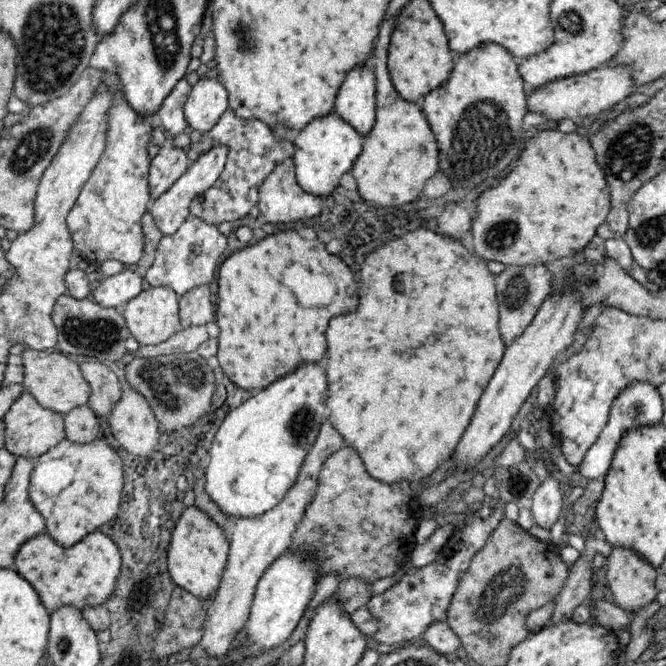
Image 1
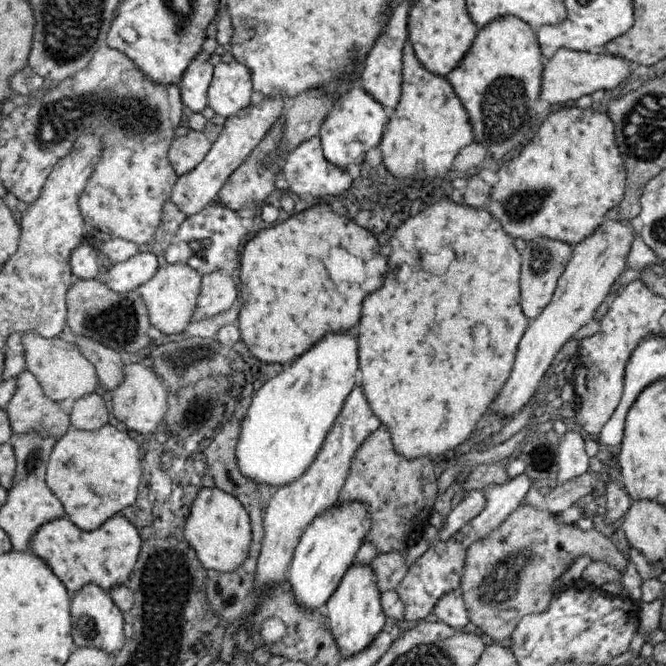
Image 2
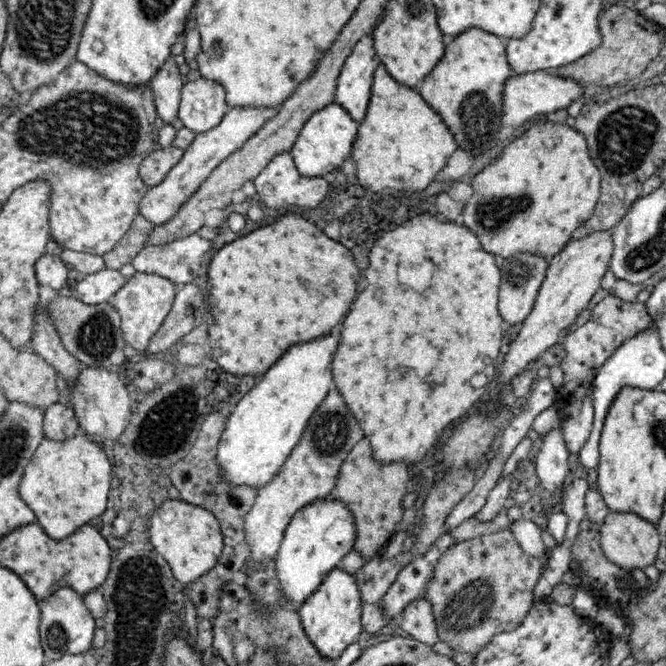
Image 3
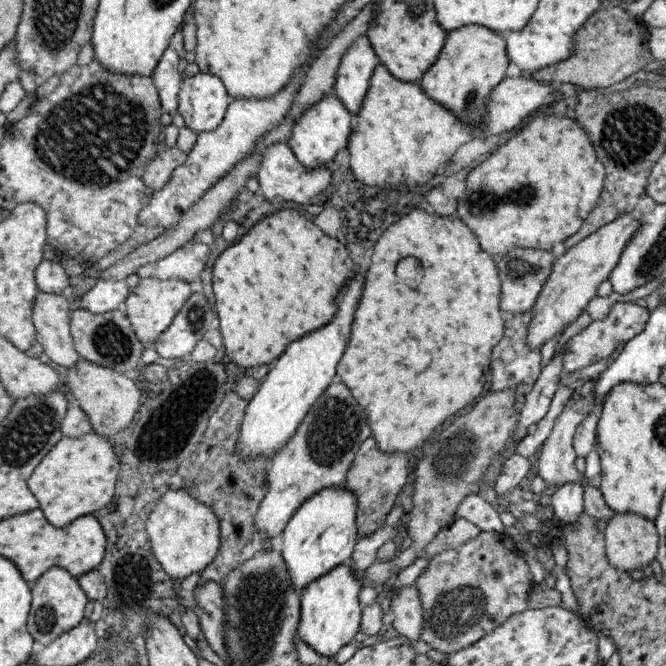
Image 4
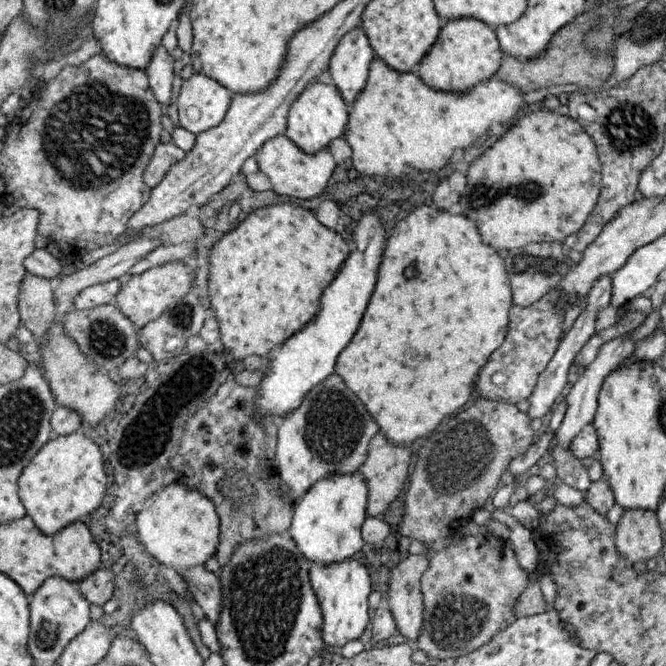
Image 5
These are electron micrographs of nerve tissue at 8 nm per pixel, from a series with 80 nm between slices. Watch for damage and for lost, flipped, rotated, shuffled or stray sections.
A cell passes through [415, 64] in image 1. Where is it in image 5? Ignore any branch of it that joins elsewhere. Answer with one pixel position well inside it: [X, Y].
[402, 20]

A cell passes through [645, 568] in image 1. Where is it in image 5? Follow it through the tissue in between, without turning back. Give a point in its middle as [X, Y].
[638, 534]

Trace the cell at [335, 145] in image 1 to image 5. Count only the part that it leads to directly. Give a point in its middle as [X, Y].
[319, 116]

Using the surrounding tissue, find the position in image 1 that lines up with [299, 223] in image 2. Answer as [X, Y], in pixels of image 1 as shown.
[266, 240]

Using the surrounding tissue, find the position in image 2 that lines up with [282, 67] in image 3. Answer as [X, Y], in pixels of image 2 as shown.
[310, 46]

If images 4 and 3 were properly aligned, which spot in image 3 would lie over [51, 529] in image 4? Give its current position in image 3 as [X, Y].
[49, 538]

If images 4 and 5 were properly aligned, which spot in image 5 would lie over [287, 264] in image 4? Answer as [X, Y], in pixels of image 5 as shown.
[287, 261]

